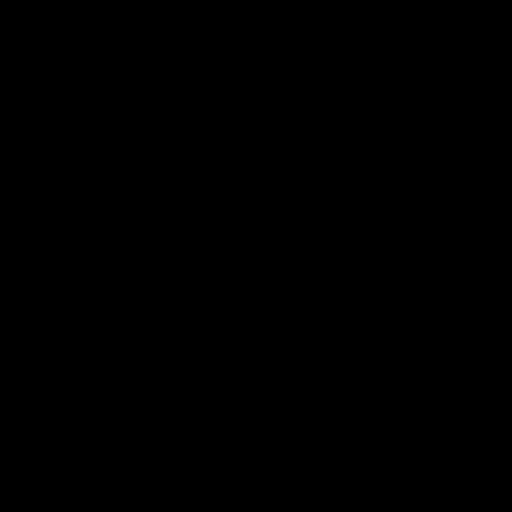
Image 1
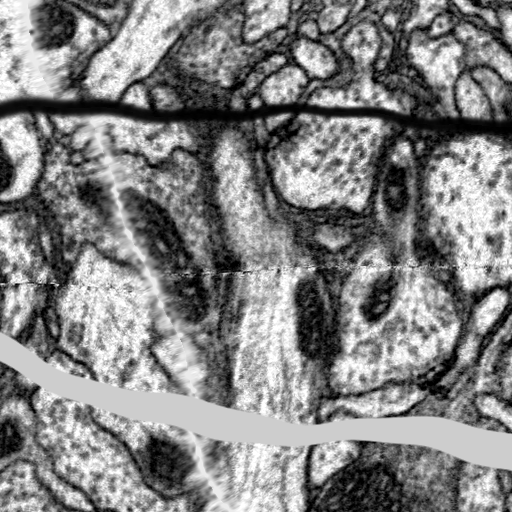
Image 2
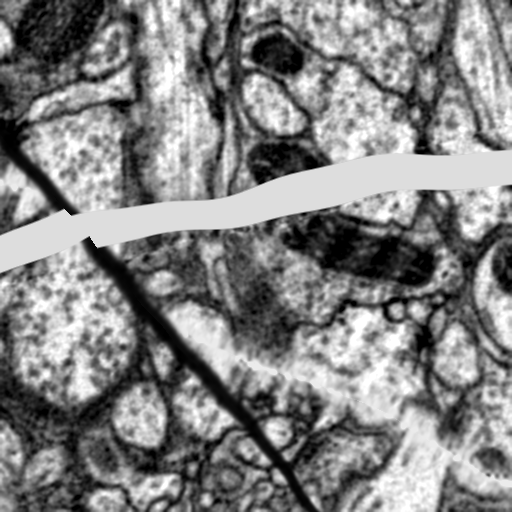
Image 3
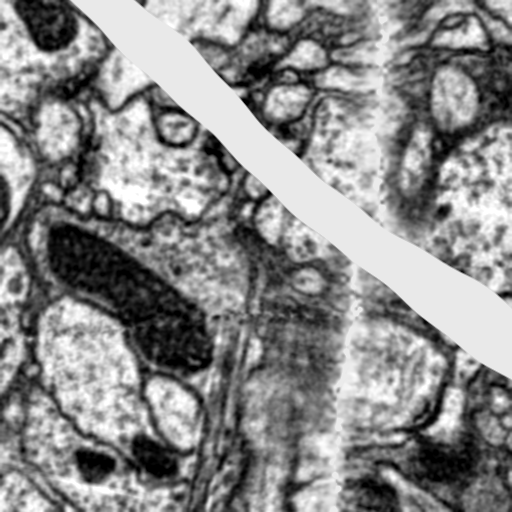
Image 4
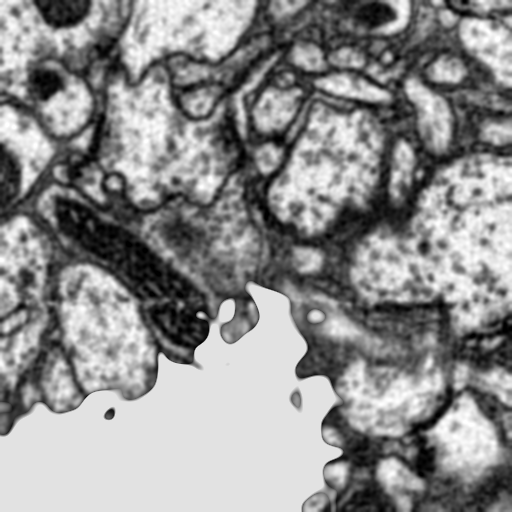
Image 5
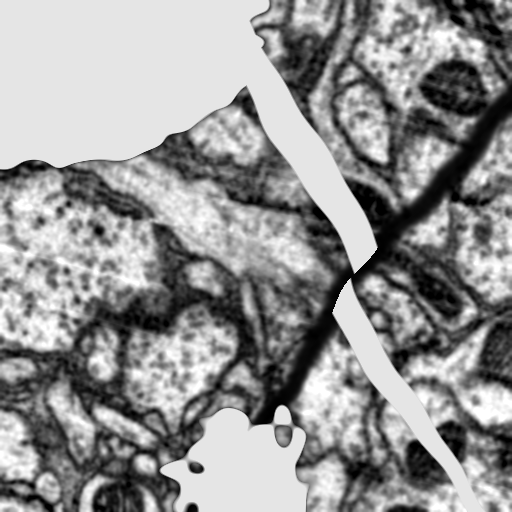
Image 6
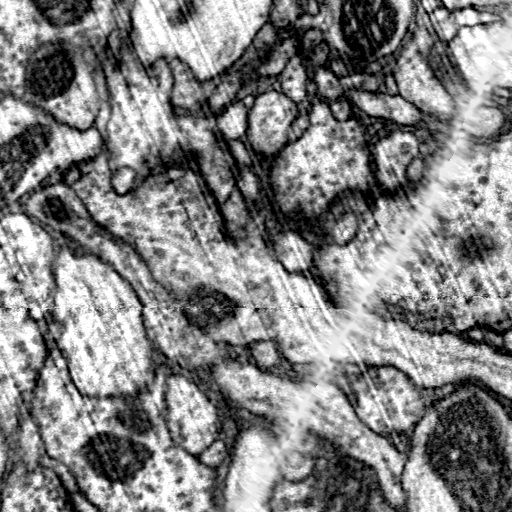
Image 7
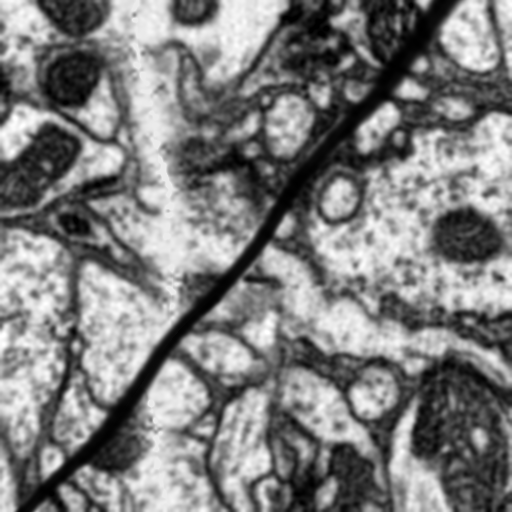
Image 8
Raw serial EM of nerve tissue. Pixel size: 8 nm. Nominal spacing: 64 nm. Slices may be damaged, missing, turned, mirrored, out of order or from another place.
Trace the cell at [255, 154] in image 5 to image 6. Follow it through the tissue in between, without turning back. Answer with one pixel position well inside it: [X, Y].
[237, 378]

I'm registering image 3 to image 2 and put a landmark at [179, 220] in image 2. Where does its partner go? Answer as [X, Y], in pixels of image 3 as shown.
[308, 262]

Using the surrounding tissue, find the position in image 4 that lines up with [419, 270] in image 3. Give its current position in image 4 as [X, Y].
[68, 241]

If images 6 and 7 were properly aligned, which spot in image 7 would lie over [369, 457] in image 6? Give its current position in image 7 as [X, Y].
[105, 73]

